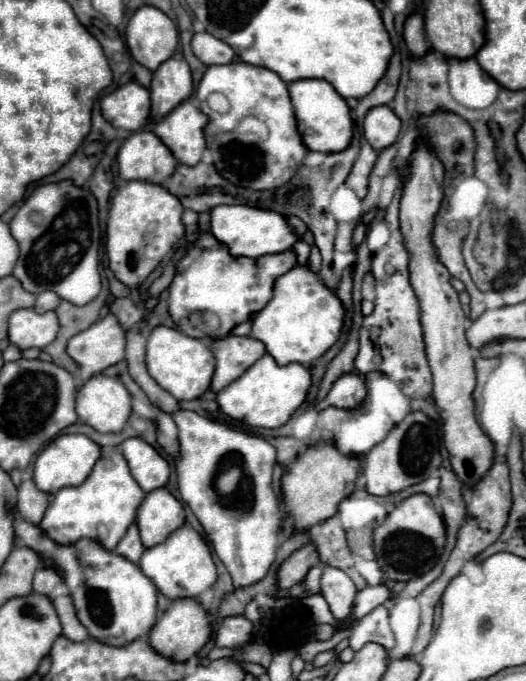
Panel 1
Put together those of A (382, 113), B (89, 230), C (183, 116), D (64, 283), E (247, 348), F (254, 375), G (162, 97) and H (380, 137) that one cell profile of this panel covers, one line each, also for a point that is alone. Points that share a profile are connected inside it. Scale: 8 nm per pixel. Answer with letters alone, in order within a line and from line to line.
A H
B D
C
E
F
G

